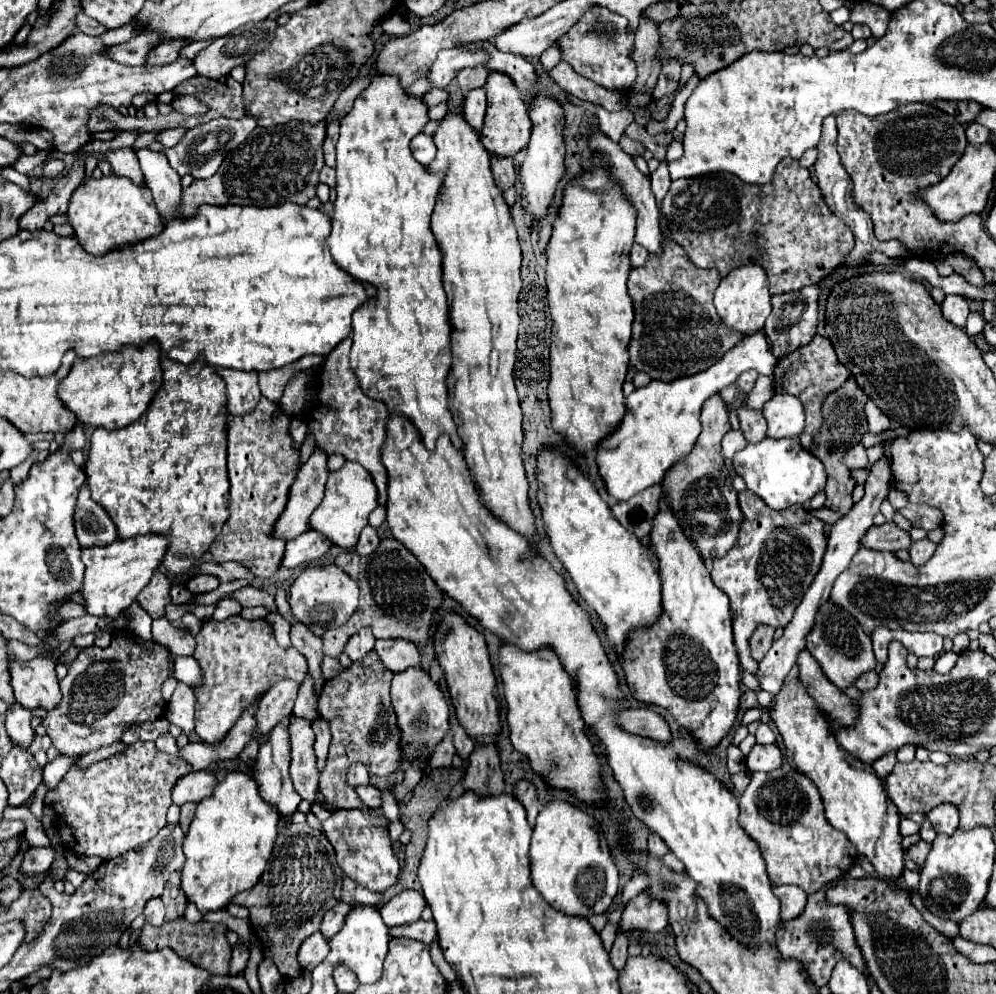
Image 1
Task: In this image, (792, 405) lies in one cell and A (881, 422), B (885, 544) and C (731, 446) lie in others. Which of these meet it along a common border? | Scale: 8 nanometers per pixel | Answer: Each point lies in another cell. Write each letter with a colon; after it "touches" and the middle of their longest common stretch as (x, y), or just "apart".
A: apart
B: apart
C: apart

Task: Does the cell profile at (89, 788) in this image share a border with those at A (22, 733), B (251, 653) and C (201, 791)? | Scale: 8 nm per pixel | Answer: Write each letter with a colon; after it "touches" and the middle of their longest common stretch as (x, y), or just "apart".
A: apart
B: touches (231, 728)
C: touches (182, 777)

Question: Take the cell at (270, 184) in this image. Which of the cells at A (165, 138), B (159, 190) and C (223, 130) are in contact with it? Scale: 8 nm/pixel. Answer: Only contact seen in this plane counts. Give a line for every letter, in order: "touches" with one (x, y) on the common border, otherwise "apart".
A: apart
B: touches (181, 204)
C: touches (225, 157)

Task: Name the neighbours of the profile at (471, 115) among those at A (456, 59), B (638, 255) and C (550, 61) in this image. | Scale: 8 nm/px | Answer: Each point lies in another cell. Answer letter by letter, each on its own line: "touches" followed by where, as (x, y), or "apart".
A: apart
B: apart
C: apart

